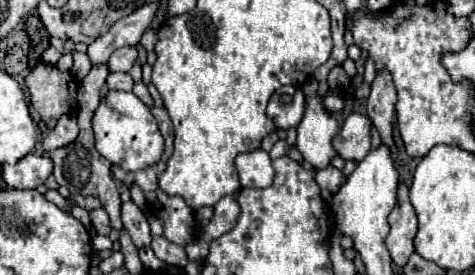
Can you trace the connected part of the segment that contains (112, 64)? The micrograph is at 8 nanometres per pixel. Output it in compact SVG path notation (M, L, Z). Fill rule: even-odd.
M121 47L117 51L113 51L111 59L109 59L109 69L111 71L123 71L123 73L129 73L133 63L137 59L137 47Z

